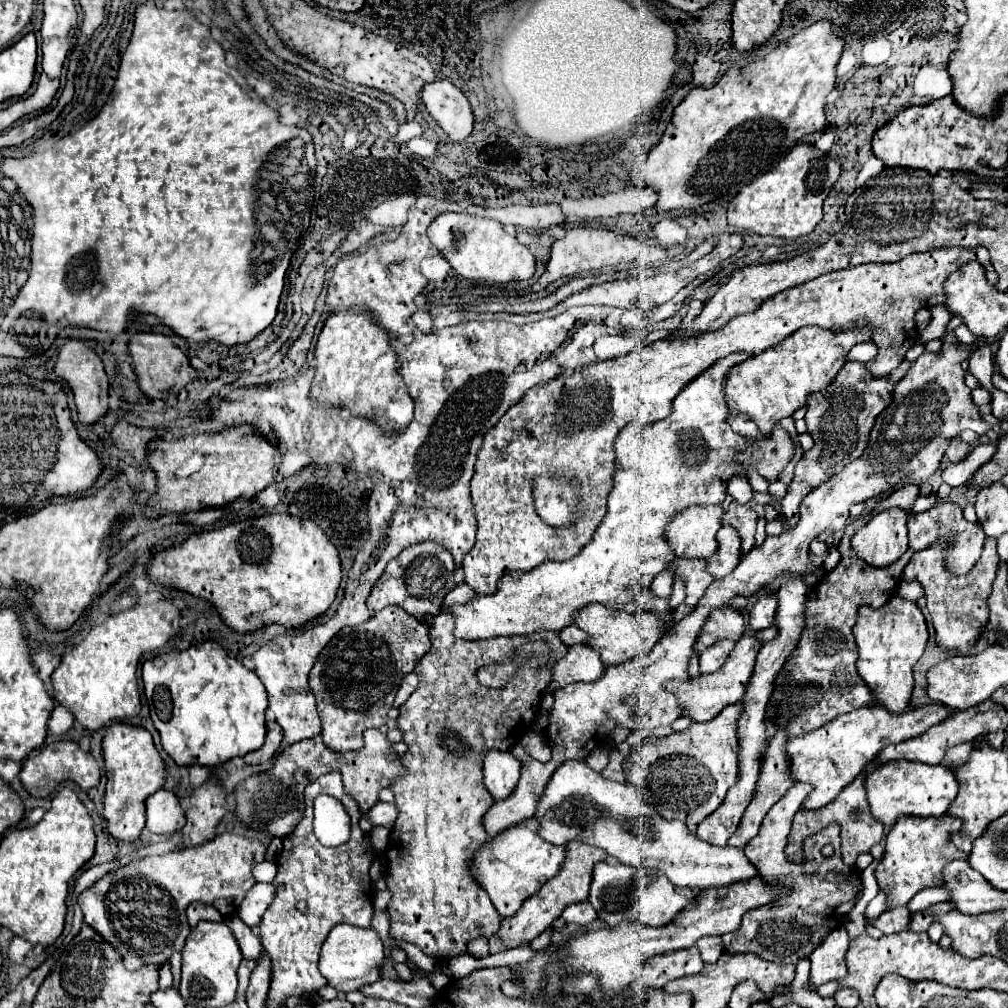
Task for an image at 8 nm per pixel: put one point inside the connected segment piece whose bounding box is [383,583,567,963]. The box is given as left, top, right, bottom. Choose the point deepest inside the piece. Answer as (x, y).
(441, 799)

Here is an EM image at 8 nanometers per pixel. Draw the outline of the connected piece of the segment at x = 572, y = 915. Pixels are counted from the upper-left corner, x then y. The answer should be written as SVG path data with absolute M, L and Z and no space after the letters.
M581 901L581 903L573 903L573 905L565 907L565 911L563 911L561 917L567 923L575 923L575 925L587 929L597 919L597 913L595 913L595 909L591 907L589 901Z

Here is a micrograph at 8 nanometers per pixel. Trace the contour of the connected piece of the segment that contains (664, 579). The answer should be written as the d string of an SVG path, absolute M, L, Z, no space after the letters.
M669 569L661 571L653 583L651 583L651 593L655 597L661 597L661 599L669 599L671 597L671 591L673 591L673 577L669 573Z

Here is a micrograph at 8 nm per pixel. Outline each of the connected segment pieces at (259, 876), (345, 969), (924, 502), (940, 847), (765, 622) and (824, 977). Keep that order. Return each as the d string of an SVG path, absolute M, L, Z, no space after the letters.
M264 860L253 865L253 876L256 882L272 883L277 873L277 865Z
M337 925L327 935L321 957L319 957L319 971L321 975L333 985L337 991L355 991L363 985L375 983L379 979L379 967L383 961L383 943L373 929L361 929L353 925Z
M919 495L919 497L917 497L917 501L915 501L915 505L913 505L913 511L911 511L911 513L923 513L923 511L927 511L929 507L933 507L935 503L937 503L935 495L929 495L929 497Z
M943 815L933 819L899 819L887 835L885 855L875 867L875 879L879 889L887 895L889 907L907 905L915 893L925 887L941 887L943 885L943 867L955 859L967 859L963 851L959 851L951 843L951 833L961 829L961 819Z
M761 593L751 609L749 615L749 627L753 631L767 629L775 621L775 609L777 609L777 597L773 593Z
M839 927L827 935L827 939L811 953L811 983L819 987L823 983L845 977L845 951L849 947L849 935L845 927Z

